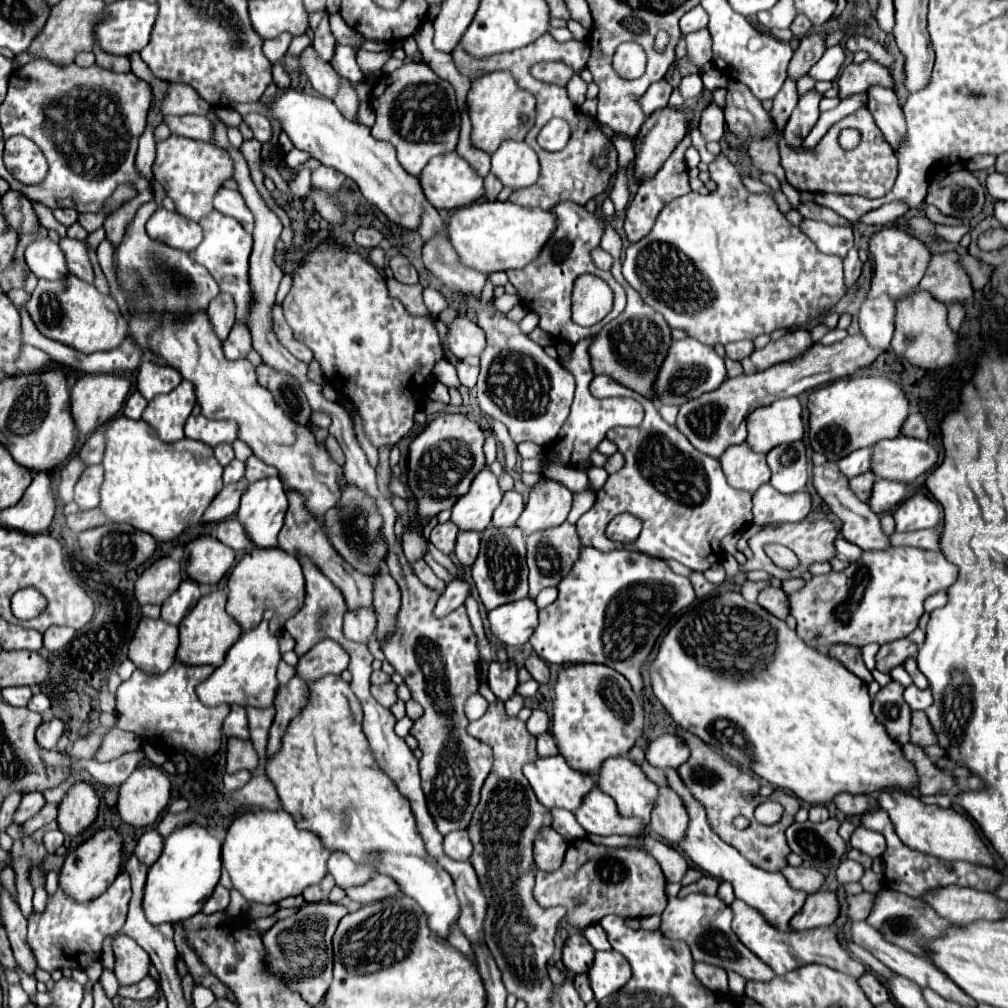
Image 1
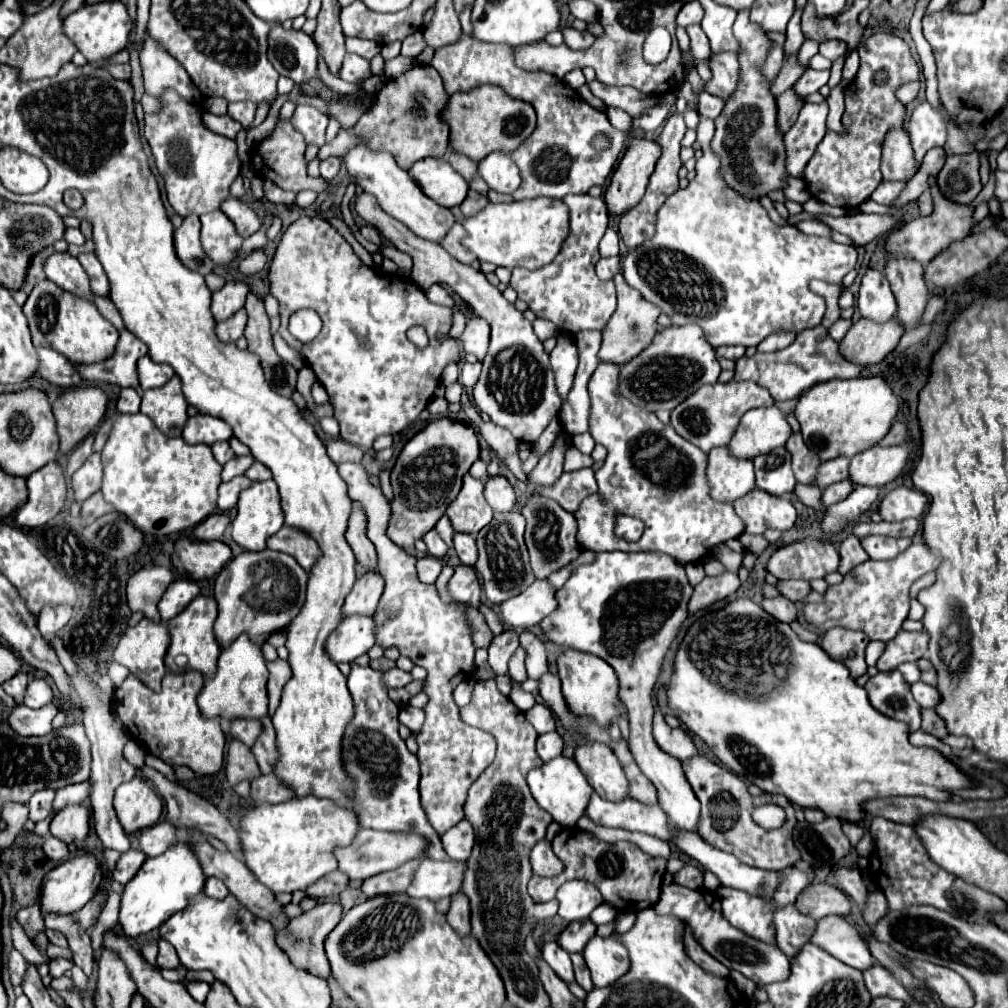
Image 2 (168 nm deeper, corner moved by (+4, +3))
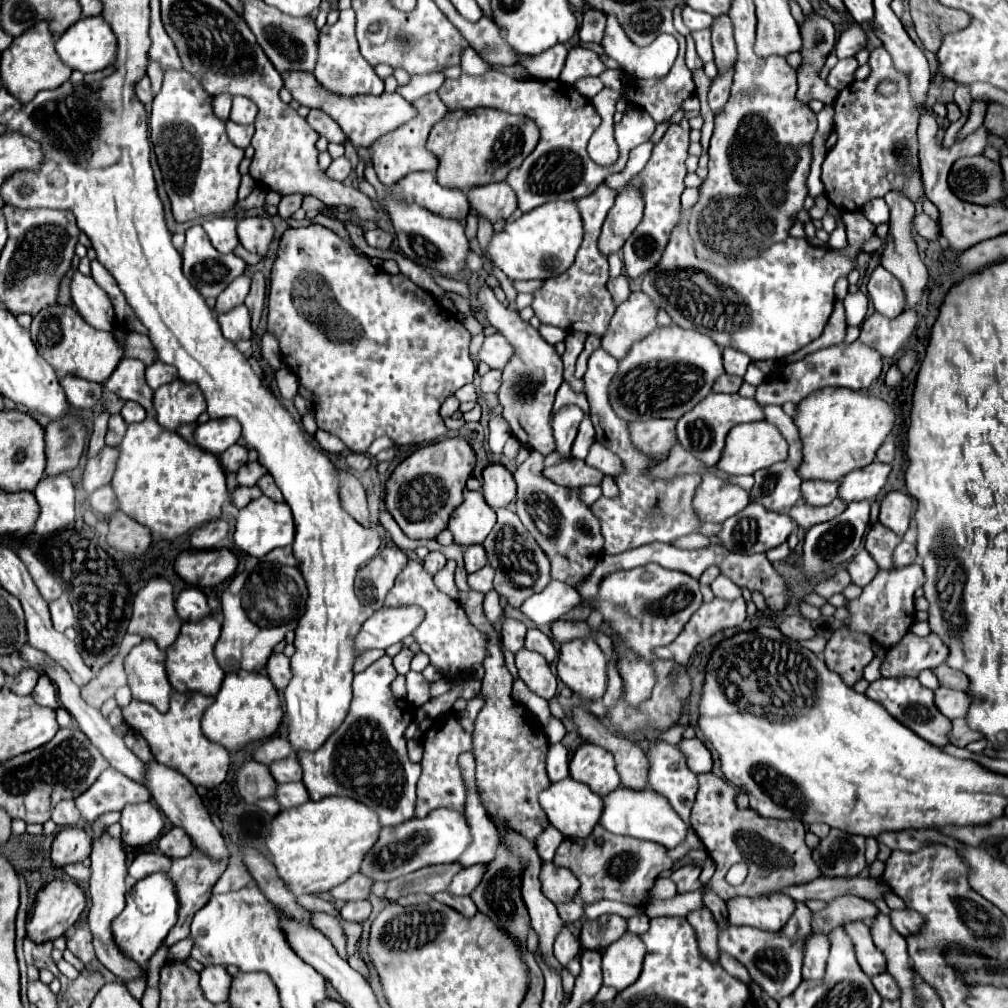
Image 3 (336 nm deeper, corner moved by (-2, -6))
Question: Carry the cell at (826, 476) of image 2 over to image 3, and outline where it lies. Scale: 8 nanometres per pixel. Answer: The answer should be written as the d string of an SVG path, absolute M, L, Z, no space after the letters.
M803 481L801 497L809 505L829 505L839 495L839 481Z

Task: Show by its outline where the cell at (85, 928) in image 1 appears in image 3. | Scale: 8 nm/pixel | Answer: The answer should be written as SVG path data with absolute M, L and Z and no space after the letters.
M141 853L129 865L129 877L139 881L139 879L147 877L147 873L151 875L155 871L163 871L169 867L171 867L171 859L165 857L163 853Z

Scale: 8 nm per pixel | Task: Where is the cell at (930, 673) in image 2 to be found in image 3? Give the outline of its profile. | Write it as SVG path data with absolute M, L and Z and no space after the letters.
M939 665L933 673L937 675L941 687L949 687L949 689L967 689L967 685L969 685L969 679L965 677L965 673L953 671L953 669L949 669L947 665Z

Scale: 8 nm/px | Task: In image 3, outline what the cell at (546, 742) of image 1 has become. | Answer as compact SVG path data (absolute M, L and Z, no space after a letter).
M561 743L549 745L547 775L551 781L561 781L561 779L569 777L569 757L567 757L567 749Z

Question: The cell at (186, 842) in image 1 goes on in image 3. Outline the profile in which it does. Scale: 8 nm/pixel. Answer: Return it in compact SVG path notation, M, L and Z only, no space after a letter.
M157 871L141 881L137 881L133 885L131 891L127 891L127 905L123 909L123 913L113 921L113 937L115 943L133 959L139 961L141 965L147 965L147 961L151 959L151 955L157 951L157 947L161 945L161 941L165 939L165 935L169 933L169 929L175 925L177 921L177 913L179 913L179 897L177 897L177 889L175 883L169 877L169 871Z

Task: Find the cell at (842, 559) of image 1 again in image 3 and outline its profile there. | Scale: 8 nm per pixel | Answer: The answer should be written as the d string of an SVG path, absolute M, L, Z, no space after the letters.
M861 549L849 563L847 563L847 571L851 575L851 583L865 587L877 573L877 563L873 561L873 557Z

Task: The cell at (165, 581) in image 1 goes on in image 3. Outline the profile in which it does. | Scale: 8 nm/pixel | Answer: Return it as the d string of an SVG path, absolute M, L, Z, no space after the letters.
M153 577L135 595L133 617L129 621L129 629L127 631L129 633L137 633L141 637L149 637L157 645L161 645L161 649L167 649L175 641L175 637L179 633L179 627L181 627L181 619L177 617L175 607L173 607L173 585L163 577Z

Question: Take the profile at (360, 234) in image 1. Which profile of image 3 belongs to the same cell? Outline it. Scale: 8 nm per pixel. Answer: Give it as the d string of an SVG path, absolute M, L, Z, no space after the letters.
M379 227L373 229L373 231L367 231L367 233L365 233L365 239L367 239L369 247L383 249L383 251L387 251L387 249L391 247L391 243L393 243L393 237L391 237L387 231L379 229Z

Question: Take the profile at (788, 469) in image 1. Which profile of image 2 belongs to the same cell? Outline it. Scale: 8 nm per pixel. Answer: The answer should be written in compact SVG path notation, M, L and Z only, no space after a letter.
M775 448L769 454L753 458L757 488L781 496L795 488L795 476L791 470L791 456L785 448Z

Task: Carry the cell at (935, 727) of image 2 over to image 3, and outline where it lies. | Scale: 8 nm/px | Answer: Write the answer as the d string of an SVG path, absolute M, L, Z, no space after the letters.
M953 719L951 723L953 723L953 729L949 731L949 743L957 745L957 747L965 747L971 741L977 741L977 739L983 737L981 733L971 731L963 719Z

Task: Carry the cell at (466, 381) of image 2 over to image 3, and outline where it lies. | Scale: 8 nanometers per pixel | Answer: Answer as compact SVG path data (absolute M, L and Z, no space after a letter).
M487 371L481 377L481 383L479 383L481 393L495 393L499 387L501 387L501 371Z

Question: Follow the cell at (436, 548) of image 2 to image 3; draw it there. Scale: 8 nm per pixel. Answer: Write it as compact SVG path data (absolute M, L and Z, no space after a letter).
M431 551L431 553L425 557L423 567L425 567L431 575L435 575L437 571L441 571L441 567L445 567L445 563L447 563L447 557L445 557L441 551Z

